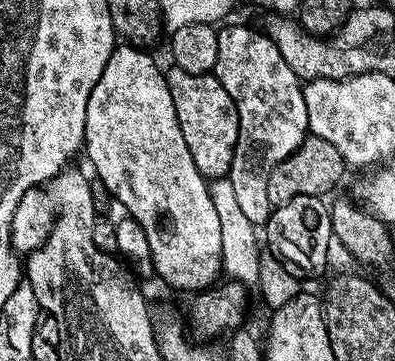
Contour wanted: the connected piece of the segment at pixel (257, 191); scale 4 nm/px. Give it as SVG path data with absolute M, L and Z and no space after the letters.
M228 26L218 33L218 60L214 71L216 78L230 92L238 112L238 144L234 148L234 160L230 164L228 180L234 184L235 199L242 208L243 215L257 228L263 227L273 212L270 196L266 192L266 180L270 172L282 160L286 160L309 137L308 113L301 79L282 60L278 44L270 40L263 29L255 30L252 26Z

